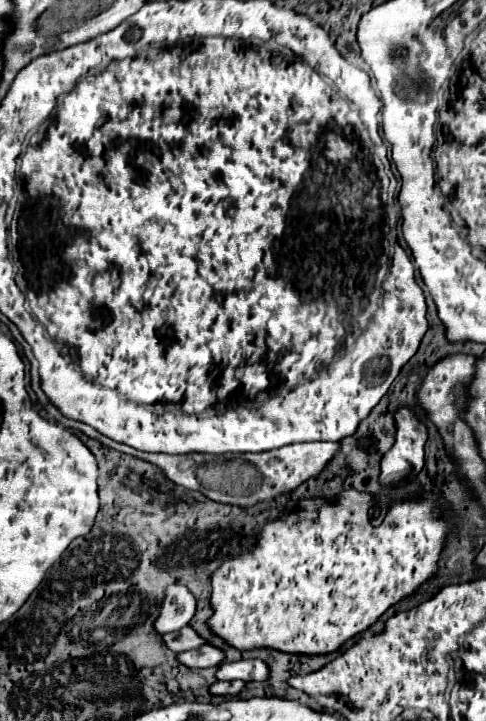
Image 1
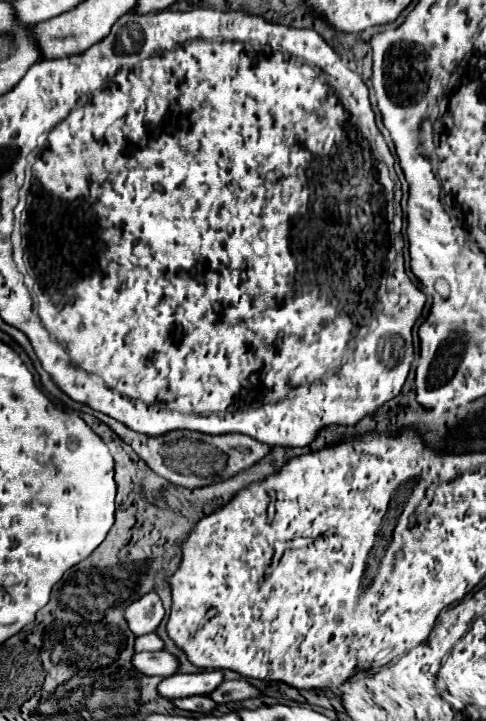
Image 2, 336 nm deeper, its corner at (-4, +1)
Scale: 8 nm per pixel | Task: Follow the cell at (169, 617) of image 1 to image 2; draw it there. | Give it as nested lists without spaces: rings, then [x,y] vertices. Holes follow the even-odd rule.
[[[146,593],[144,597],[128,605],[128,609],[124,611],[124,617],[128,621],[128,629],[134,635],[146,635],[156,631],[156,627],[160,625],[164,617],[164,607],[156,593]]]

